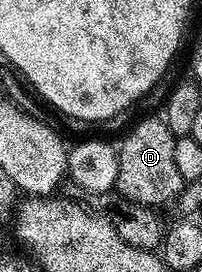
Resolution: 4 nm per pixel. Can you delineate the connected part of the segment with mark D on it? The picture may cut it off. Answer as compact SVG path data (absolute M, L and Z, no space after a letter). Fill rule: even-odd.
M163 118L144 119L128 131L128 136L118 143L118 177L115 190L124 199L149 209L160 209L163 203L176 199L186 187L182 173L174 161L177 136L170 133Z

